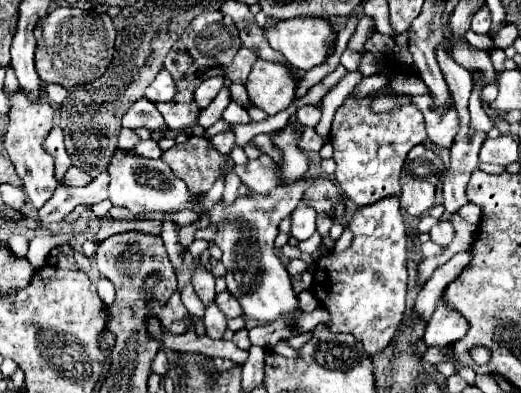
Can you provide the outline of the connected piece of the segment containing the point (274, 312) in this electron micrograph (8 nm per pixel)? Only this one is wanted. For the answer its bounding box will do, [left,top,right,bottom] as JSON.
[209,176,315,322]

